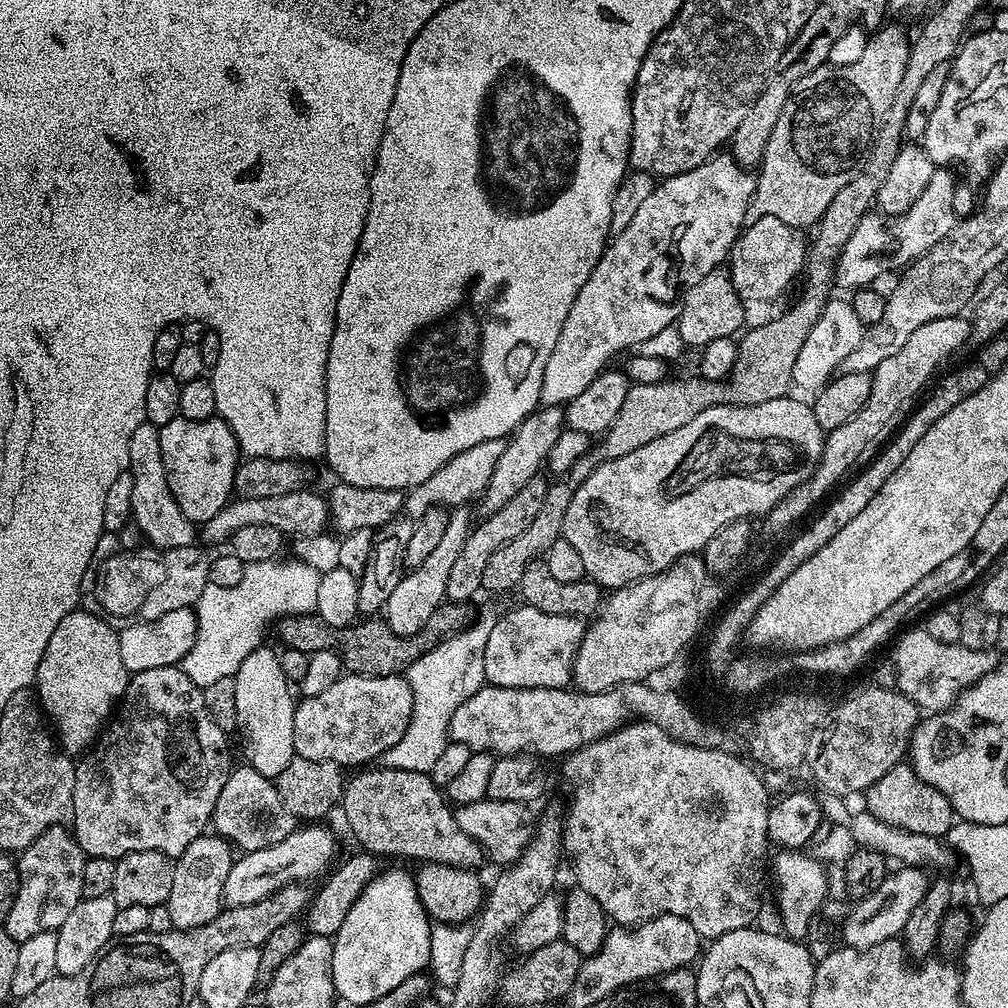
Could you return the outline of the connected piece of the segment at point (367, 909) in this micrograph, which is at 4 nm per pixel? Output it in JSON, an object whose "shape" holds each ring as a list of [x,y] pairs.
{"shape":[[[392,868],[389,872],[381,871],[364,887],[362,894],[358,894],[354,906],[350,906],[350,914],[346,914],[346,922],[342,922],[332,940],[334,946],[332,973],[337,997],[348,1004],[366,1006],[382,998],[382,994],[390,994],[394,986],[402,986],[406,978],[421,975],[432,963],[430,938],[433,927],[428,911],[418,898],[413,873],[403,872],[400,868]]]}

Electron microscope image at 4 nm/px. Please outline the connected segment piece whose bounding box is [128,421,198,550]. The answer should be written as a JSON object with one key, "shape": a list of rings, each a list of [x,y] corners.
{"shape":[[[144,421],[134,430],[130,438],[130,458],[128,471],[134,478],[134,498],[132,499],[132,520],[140,527],[140,532],[149,540],[156,550],[165,548],[181,548],[193,543],[198,532],[191,520],[182,514],[178,502],[174,502],[174,494],[170,490],[170,482],[166,478],[166,466],[162,466],[162,442],[160,429],[155,424]]]}

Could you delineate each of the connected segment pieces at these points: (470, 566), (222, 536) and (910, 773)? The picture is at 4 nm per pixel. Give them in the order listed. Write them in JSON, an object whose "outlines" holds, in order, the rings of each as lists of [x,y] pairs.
{"outlines":[[[[543,475],[530,478],[530,482],[526,482],[526,486],[522,486],[522,490],[518,490],[518,494],[514,494],[514,498],[506,502],[506,506],[502,506],[502,510],[498,510],[493,516],[481,519],[481,524],[479,521],[468,533],[466,546],[462,546],[454,567],[450,569],[450,579],[446,582],[446,597],[449,601],[468,602],[475,592],[481,591],[482,574],[486,571],[488,559],[499,548],[506,546],[506,542],[514,542],[514,538],[518,538],[518,534],[522,534],[522,530],[526,530],[526,526],[534,522],[538,510],[542,510],[542,502],[546,498],[549,486],[549,481],[544,479]]],[[[307,488],[302,491],[292,491],[290,494],[278,495],[277,497],[248,498],[240,497],[229,501],[218,514],[214,514],[201,527],[200,538],[205,545],[222,544],[231,541],[235,531],[245,526],[268,525],[285,536],[297,536],[300,538],[316,538],[320,532],[329,525],[329,507],[327,499],[322,495],[312,492]]],[[[908,762],[894,765],[888,773],[883,774],[882,778],[878,778],[873,785],[868,787],[867,791],[863,793],[862,799],[864,799],[863,807],[874,818],[886,822],[891,828],[899,828],[901,832],[925,832],[927,836],[940,838],[952,829],[954,823],[954,813],[945,794],[924,782]]]]}

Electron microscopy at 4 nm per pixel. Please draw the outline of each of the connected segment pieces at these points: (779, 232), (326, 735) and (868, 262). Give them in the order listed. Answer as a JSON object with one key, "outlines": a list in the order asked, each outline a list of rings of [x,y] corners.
{"outlines":[[[[768,222],[763,228],[760,224],[749,223],[741,231],[740,236],[734,242],[731,253],[726,261],[726,269],[732,277],[734,290],[741,301],[748,300],[776,300],[792,284],[792,279],[801,275],[806,259],[805,241],[800,241],[795,231],[787,226],[781,226],[775,222]]],[[[341,674],[334,686],[326,686],[322,694],[303,697],[294,710],[294,750],[310,762],[334,762],[341,770],[359,769],[371,765],[383,757],[394,742],[406,734],[412,717],[412,691],[403,675],[353,676]]],[[[933,171],[926,190],[918,194],[914,206],[900,215],[881,218],[879,215],[869,214],[862,218],[862,222],[858,222],[854,234],[850,234],[846,246],[842,246],[840,261],[836,264],[834,284],[837,289],[863,289],[875,285],[879,276],[884,276],[895,268],[907,269],[913,261],[919,260],[938,242],[942,242],[942,238],[946,238],[950,230],[954,230],[958,223],[956,180],[948,172],[951,171]]]]}

